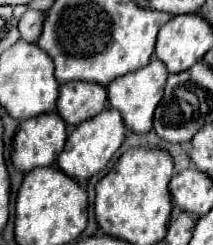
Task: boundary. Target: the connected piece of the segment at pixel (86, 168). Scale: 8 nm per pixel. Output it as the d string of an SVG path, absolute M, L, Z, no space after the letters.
M107 107L99 115L95 115L95 119L87 119L87 123L79 123L79 127L71 129L65 149L57 159L57 165L65 175L77 181L85 181L109 163L113 153L121 147L123 139L125 139L123 119L119 119L119 111L111 111L111 107Z

